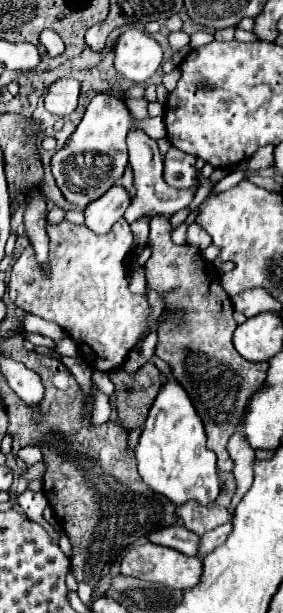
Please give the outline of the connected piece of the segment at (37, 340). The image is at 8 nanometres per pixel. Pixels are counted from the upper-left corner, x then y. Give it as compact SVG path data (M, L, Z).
M24 333L24 340L30 341L35 346L46 346L48 349L52 349L56 353L56 347L54 347L54 341L48 337L34 333Z

